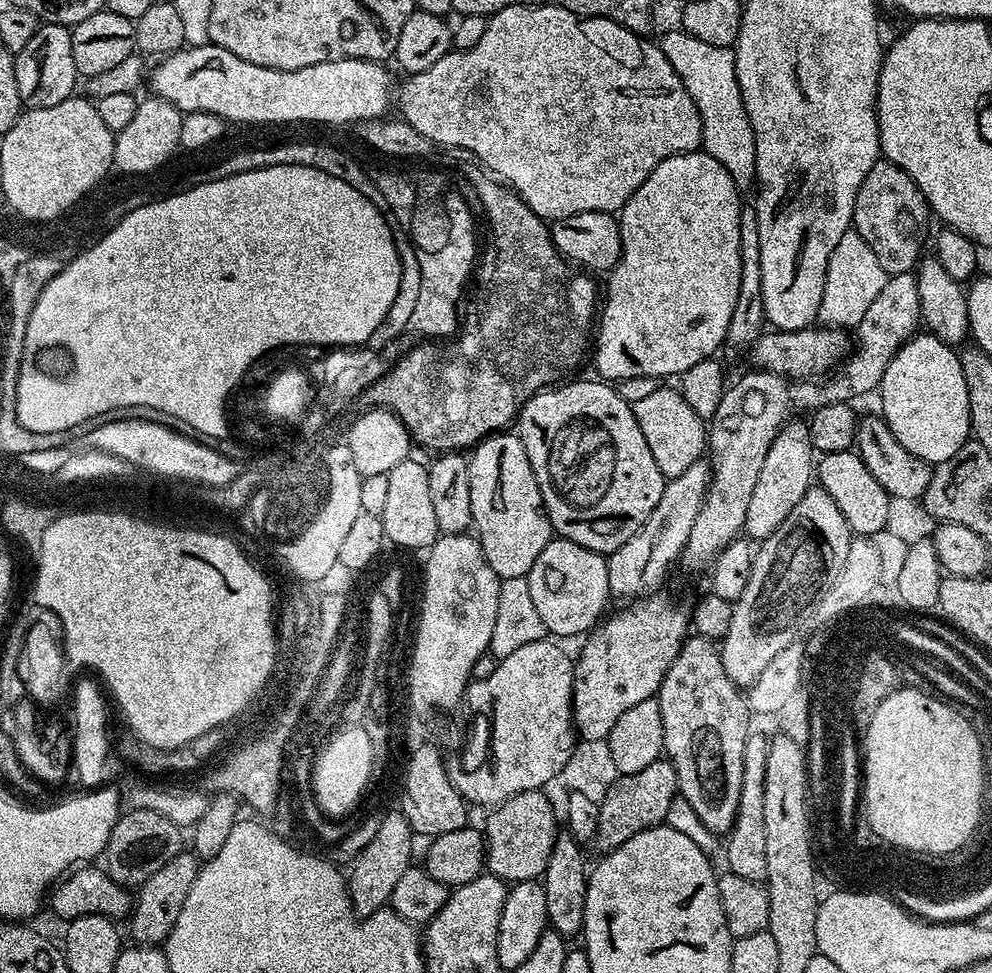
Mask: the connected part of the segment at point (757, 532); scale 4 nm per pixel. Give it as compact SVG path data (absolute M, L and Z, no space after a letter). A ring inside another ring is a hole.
M792 418L784 425L784 429L774 438L770 446L770 454L766 454L766 462L762 462L762 474L758 474L758 483L754 485L754 494L750 497L750 510L746 510L744 532L753 541L763 542L782 522L786 522L786 514L802 502L808 489L814 484L814 449L805 421Z

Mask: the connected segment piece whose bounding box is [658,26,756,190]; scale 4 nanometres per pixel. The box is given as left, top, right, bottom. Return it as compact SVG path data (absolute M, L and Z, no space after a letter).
M675 27L664 37L659 37L658 43L662 54L666 54L666 62L674 66L674 74L682 78L686 94L690 94L694 106L698 106L702 122L702 151L710 154L714 162L726 166L737 188L751 189L756 179L756 143L750 118L746 118L746 106L742 106L742 90L738 90L736 53L732 48L710 46L710 42L694 38L694 34L685 32L683 27Z

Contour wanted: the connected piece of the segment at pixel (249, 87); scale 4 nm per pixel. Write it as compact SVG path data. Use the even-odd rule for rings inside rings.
M206 43L196 47L185 46L171 56L159 61L156 69L151 69L151 91L166 102L170 102L181 112L205 112L220 116L232 124L292 124L295 120L313 120L317 126L341 126L361 120L378 120L385 114L388 103L394 100L392 76L383 63L375 60L327 60L314 66L302 66L298 70L274 70L266 66L254 66L222 50L222 46Z

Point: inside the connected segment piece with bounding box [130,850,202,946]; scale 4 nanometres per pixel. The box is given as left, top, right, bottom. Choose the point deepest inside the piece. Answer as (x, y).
(156, 908)

